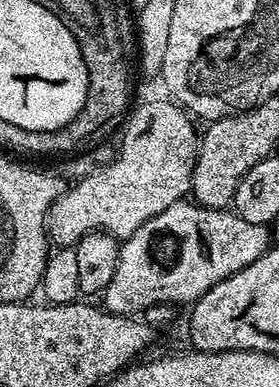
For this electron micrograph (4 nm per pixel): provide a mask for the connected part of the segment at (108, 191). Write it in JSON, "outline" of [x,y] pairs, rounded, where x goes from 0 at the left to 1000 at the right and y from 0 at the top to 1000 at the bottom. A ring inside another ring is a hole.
{"outline":[[[599,251],[541,256],[477,287],[452,300],[455,331],[441,339],[441,364],[423,372],[412,413],[341,450],[258,470],[172,545],[168,612],[201,641],[265,638],[290,612],[326,597],[376,597],[430,623],[448,620],[491,592],[505,592],[534,561],[563,561],[577,540],[606,540],[606,530],[645,522],[681,496],[685,450],[717,362],[685,320],[688,300]]]}

